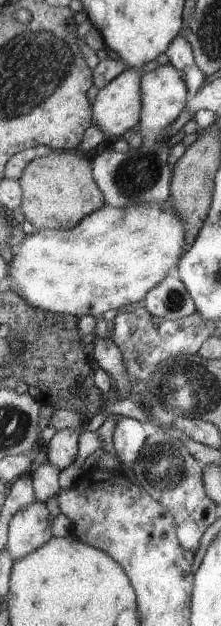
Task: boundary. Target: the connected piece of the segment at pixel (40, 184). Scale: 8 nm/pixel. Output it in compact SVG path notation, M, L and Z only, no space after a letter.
M51 151L49 154L30 160L18 178L22 190L20 207L24 218L38 231L41 229L71 229L82 220L86 214L93 213L105 204L102 191L97 190L94 178L89 172L89 162L85 155L77 151Z

